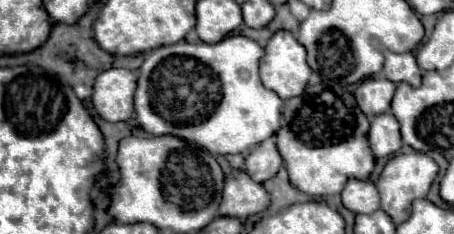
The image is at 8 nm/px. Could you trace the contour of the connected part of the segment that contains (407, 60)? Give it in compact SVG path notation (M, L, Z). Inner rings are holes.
M386 52L382 76L386 76L392 82L408 82L412 88L420 86L422 80L422 70L416 64L416 58L412 52L396 54L396 52Z

